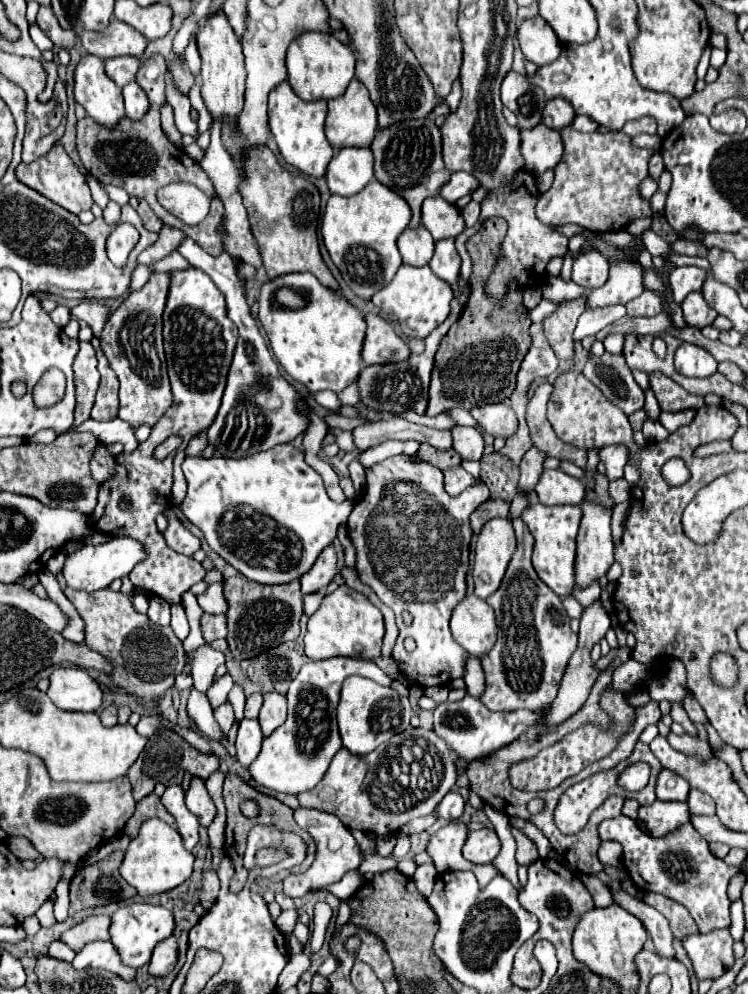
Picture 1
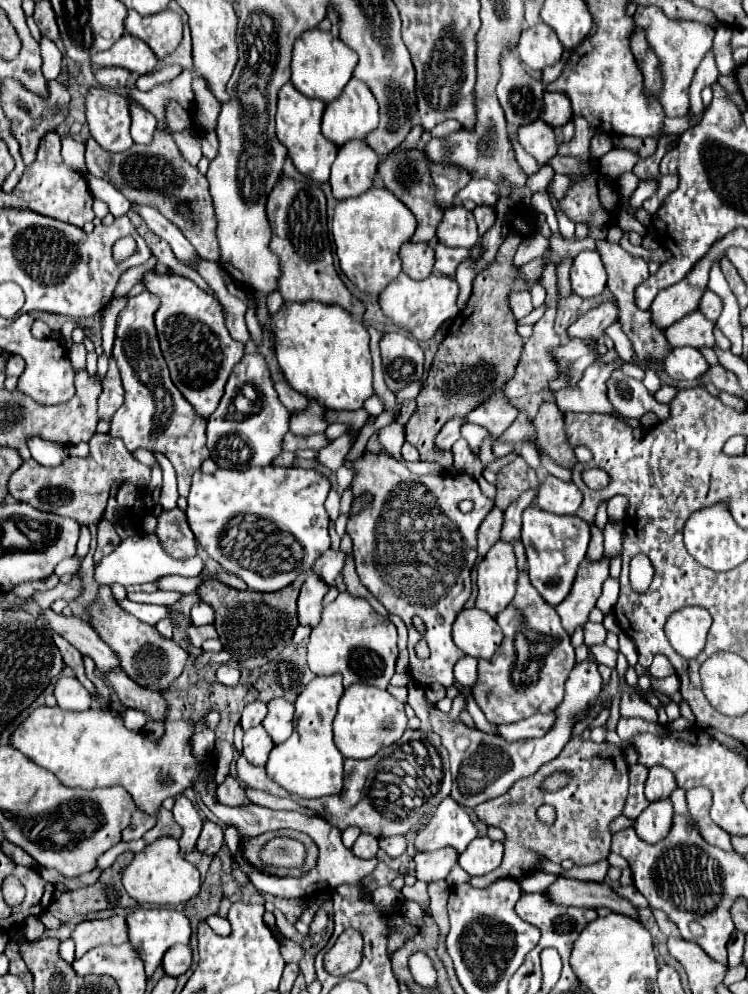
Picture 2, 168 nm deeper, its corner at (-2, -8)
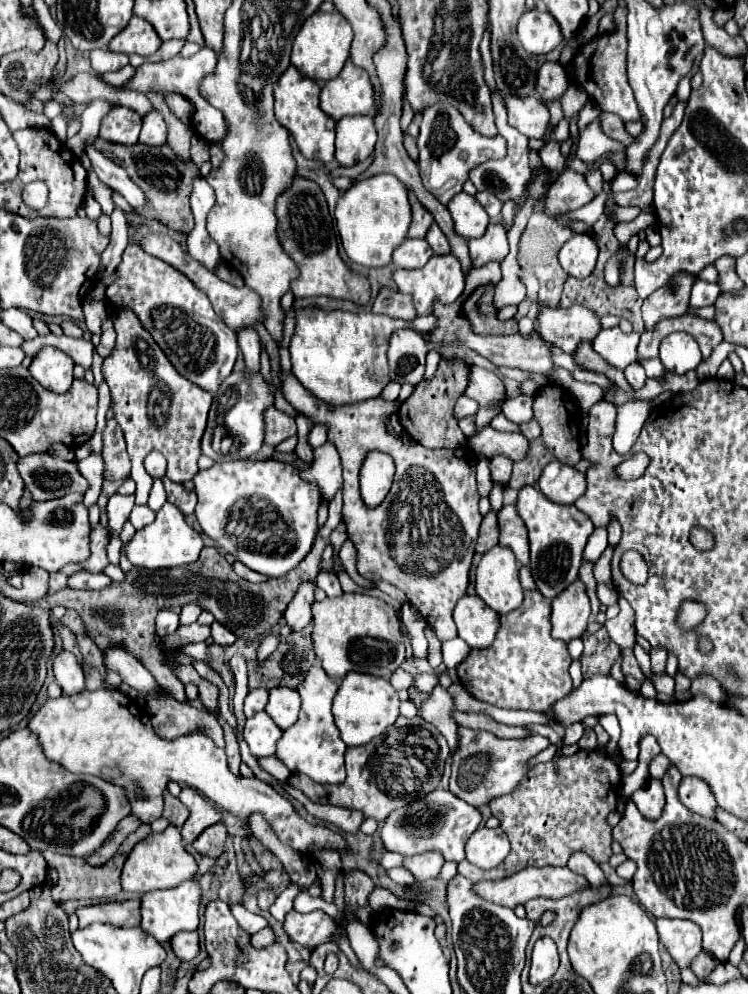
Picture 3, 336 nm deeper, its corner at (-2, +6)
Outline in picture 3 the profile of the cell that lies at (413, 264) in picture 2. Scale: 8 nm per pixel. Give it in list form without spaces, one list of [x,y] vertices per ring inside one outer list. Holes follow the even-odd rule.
[[[403,240],[393,252],[393,264],[397,268],[421,268],[433,256],[431,246],[425,240]]]

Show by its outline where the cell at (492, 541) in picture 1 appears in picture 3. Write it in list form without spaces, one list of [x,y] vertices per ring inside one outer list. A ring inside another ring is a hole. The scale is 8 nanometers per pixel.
[[[495,546],[483,554],[477,568],[477,594],[497,614],[513,612],[523,602],[519,568],[509,548]]]

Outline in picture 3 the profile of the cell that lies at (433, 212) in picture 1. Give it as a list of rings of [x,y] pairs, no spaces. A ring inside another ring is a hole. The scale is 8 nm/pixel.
[[[461,192],[447,204],[447,208],[455,220],[457,234],[465,238],[481,238],[485,234],[489,216],[473,196]]]

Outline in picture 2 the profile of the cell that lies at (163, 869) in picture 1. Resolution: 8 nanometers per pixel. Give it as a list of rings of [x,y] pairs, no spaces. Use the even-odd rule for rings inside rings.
[[[161,836],[145,846],[139,854],[135,854],[133,862],[123,872],[123,886],[127,894],[139,904],[177,906],[199,894],[199,870],[181,856],[177,840]]]

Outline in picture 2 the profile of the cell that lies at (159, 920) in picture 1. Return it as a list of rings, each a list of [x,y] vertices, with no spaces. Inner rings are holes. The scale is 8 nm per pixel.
[[[137,908],[131,914],[127,914],[127,932],[129,932],[129,942],[145,952],[145,973],[146,976],[151,976],[155,968],[161,964],[163,954],[171,946],[189,944],[191,926],[189,918],[173,908]]]

